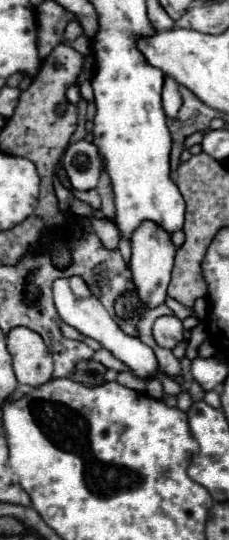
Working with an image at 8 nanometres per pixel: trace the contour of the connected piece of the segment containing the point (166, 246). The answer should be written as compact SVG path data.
M144 221L132 237L132 259L130 259L130 271L132 271L132 281L136 287L136 293L146 309L154 309L164 303L166 299L166 289L170 283L170 273L174 265L174 253L176 247L172 245L170 235L164 229L158 229L152 221Z

